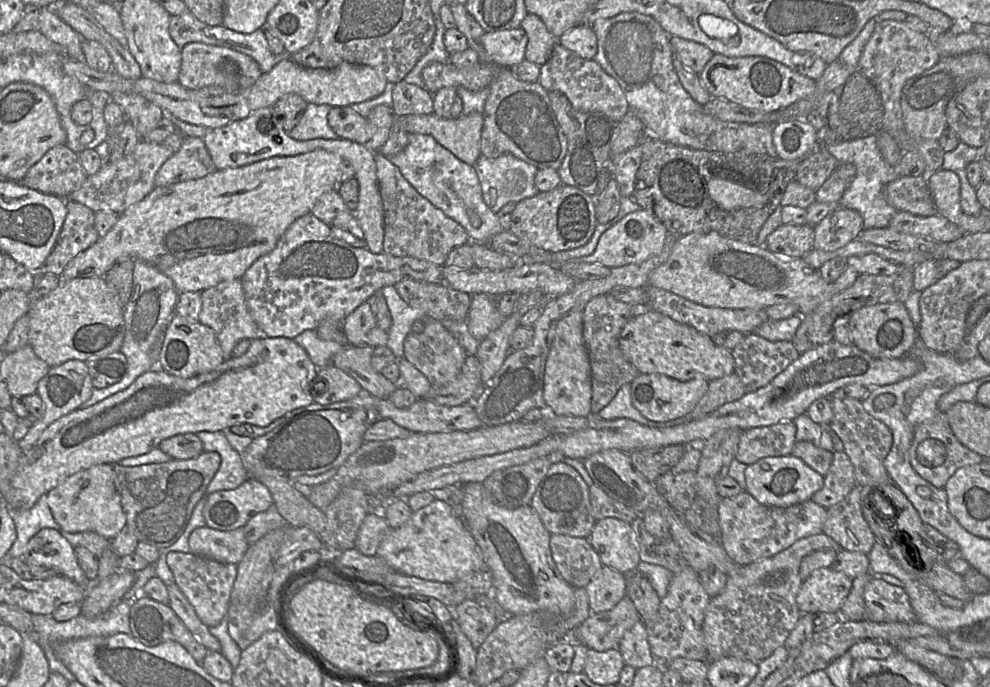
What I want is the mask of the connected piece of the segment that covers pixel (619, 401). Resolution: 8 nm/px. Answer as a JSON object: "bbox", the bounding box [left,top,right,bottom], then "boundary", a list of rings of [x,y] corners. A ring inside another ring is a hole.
{"bbox":[597,383,690,428],"boundary":[[[631,383],[621,386],[611,402],[605,406],[597,415],[599,419],[614,420],[620,418],[631,419],[641,425],[652,428],[668,428],[686,423],[690,415],[685,415],[666,422],[654,422],[646,419],[633,405],[631,400]]]}

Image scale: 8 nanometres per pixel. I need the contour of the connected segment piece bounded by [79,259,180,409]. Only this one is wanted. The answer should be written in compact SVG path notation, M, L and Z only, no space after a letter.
M134 259L133 289L129 301L124 306L125 335L120 349L127 359L127 371L119 382L103 389L94 388L91 397L79 409L87 409L127 389L140 375L158 368L156 367L156 347L161 346L161 337L175 313L179 294L168 276L152 265Z

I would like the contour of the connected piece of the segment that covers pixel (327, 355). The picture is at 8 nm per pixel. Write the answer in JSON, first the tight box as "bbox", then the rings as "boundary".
{"bbox":[293,330,347,368],"boundary":[[[306,330],[293,340],[305,349],[311,361],[318,368],[332,365],[332,357],[347,346],[335,341],[323,340],[315,330]]]}

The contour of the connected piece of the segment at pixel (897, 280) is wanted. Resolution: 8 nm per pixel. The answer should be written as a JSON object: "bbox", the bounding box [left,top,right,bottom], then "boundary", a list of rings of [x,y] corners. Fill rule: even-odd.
{"bbox":[791,266,913,354],"boundary":[[[905,266],[891,275],[859,274],[851,286],[833,295],[812,313],[803,317],[802,323],[791,340],[794,347],[802,354],[833,340],[833,325],[836,319],[848,316],[860,308],[880,303],[904,302],[913,291],[913,279],[913,268]]]}

